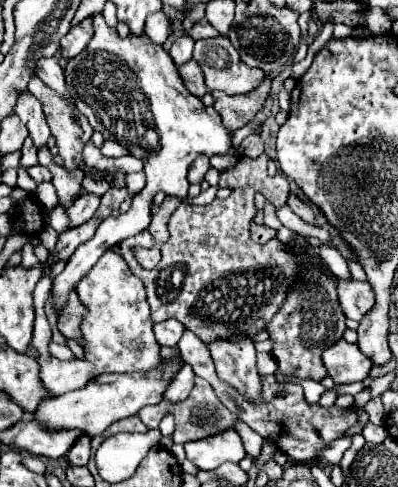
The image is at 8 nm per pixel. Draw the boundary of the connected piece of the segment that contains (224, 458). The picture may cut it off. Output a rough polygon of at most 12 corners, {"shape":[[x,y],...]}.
{"shape":[[236,430],[184,444],[200,470],[238,464],[246,452]]}

